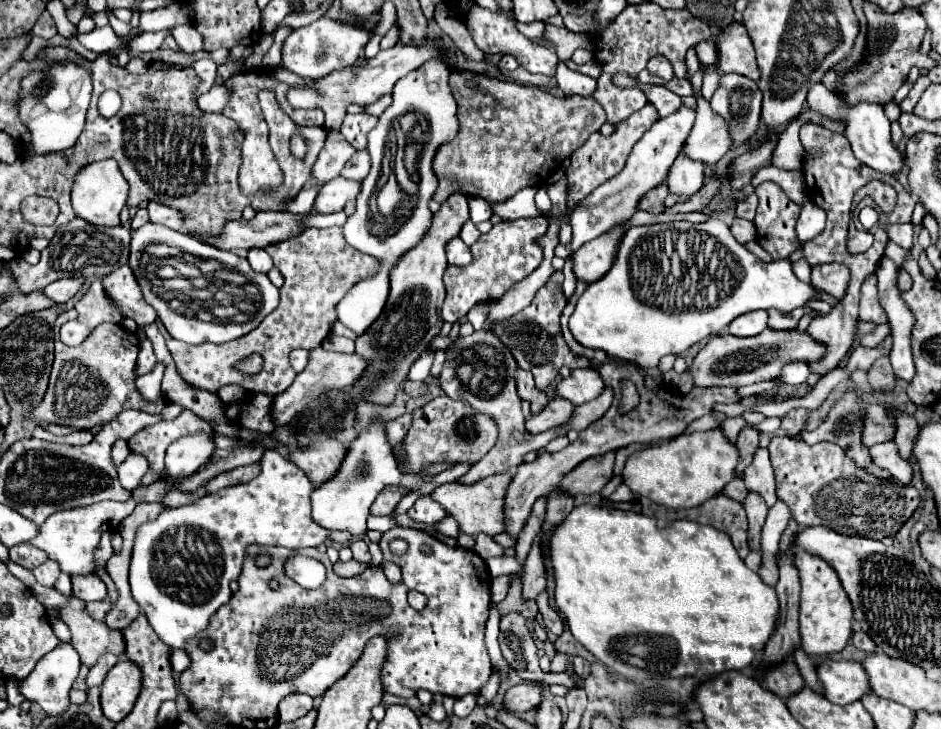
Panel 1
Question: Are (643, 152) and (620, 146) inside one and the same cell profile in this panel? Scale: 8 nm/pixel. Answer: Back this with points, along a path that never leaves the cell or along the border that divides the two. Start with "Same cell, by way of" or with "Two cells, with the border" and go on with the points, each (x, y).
Two cells, with the border (591, 192), (623, 171), (635, 144), (641, 140), (643, 134), (660, 118)

